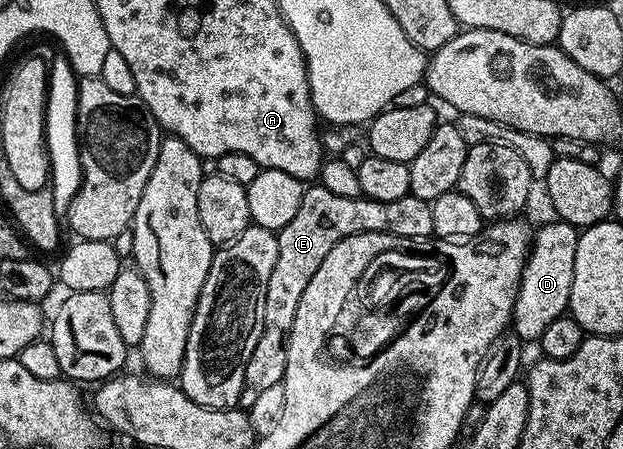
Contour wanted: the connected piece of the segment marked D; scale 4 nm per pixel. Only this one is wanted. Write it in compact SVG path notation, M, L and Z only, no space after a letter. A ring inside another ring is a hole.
M552 220L534 232L529 257L525 260L517 298L513 304L511 329L525 343L540 342L547 326L555 323L555 319L566 316L571 299L571 279L575 279L575 247L579 229L566 221Z

